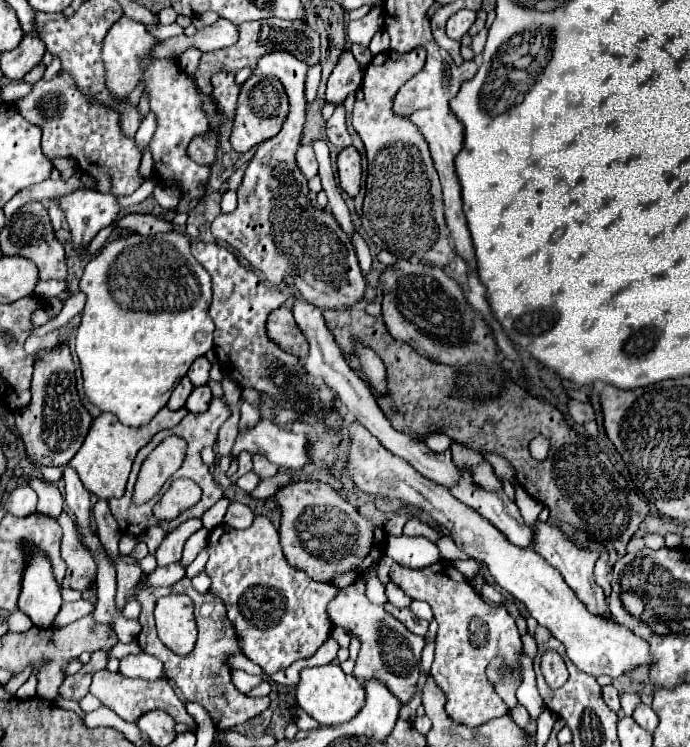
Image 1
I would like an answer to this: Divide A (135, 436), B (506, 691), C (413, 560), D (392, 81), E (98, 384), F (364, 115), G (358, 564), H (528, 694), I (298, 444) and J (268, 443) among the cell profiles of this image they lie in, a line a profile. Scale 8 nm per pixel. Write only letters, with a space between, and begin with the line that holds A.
A
B
C
D F
E
G
H
I J

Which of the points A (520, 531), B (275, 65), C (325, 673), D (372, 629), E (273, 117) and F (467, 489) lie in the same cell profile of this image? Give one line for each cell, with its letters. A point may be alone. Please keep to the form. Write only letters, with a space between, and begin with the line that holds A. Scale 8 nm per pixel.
A F
B
C
D
E

